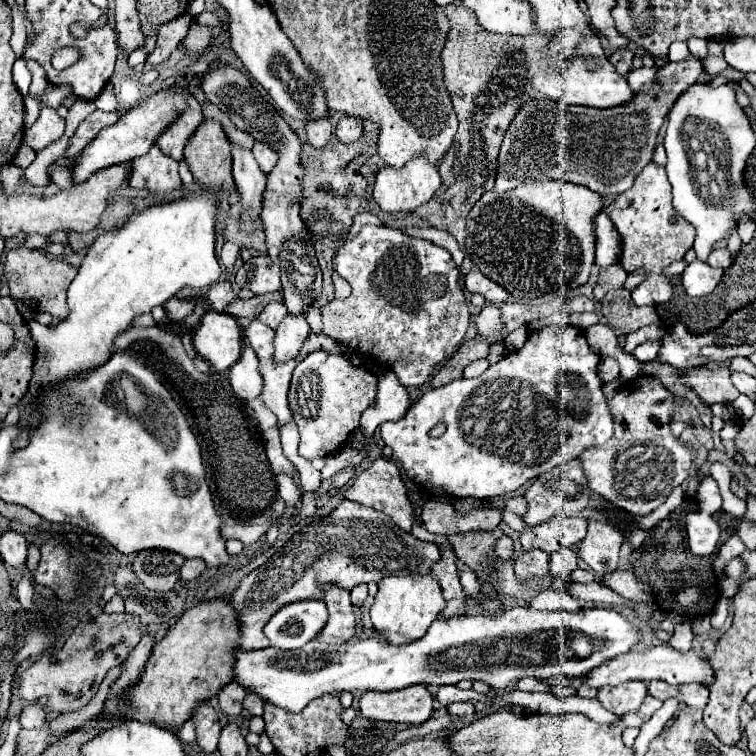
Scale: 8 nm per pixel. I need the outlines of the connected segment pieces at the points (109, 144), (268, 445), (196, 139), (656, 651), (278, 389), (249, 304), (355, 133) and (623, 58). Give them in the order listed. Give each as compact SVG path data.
M175 88L167 90L167 92L161 90L155 96L147 98L143 104L131 108L127 114L123 114L119 118L117 124L113 124L109 128L103 128L95 136L95 140L75 158L73 180L83 182L97 170L103 170L103 168L109 168L109 166L115 166L115 164L125 164L125 162L129 162L137 156L147 154L147 150L151 148L155 138L161 134L161 130L165 126L169 126L183 108L185 108L185 94L181 90L175 90Z
M271 428L265 436L265 452L267 452L267 458L269 458L269 464L273 470L283 470L283 472L289 472L293 474L293 464L285 458L283 450L281 450L281 440L279 440L279 428Z
M205 118L185 146L185 160L195 180L205 188L233 192L231 144L219 122Z
M659 644L659 646L651 646L647 650L631 650L619 658L613 658L611 662L605 662L603 666L591 670L591 674L585 676L585 684L593 686L593 688L603 688L603 686L617 686L623 684L625 680L643 680L643 682L651 682L651 680L665 680L667 684L687 684L687 682L701 682L711 686L715 682L715 672L711 668L711 664L697 652L697 650L689 650L689 652L679 652L669 644Z
M295 360L285 362L283 366L275 366L273 362L269 362L261 372L263 380L265 380L265 388L263 388L261 400L277 416L279 424L287 424L287 422L293 420L289 404L287 404L287 392L289 392L291 372L293 372L295 364L297 364Z
M281 292L263 294L263 296L253 296L251 300L241 300L241 298L237 298L237 300L233 300L231 304L227 304L227 306L223 308L223 312L229 314L229 316L233 316L233 318L255 318L255 316L263 310L263 306L267 306L267 302L271 302L271 300L283 300Z
M345 116L339 120L337 124L337 130L335 130L335 136L341 140L341 142L355 142L359 136L361 136L363 128L361 128L361 118L351 118L351 116Z
M621 48L621 50L617 50L617 52L613 52L611 56L609 56L609 60L613 62L613 66L615 66L615 70L621 74L621 76L625 76L629 70L631 70L631 62L633 62L633 52L629 50L629 48Z

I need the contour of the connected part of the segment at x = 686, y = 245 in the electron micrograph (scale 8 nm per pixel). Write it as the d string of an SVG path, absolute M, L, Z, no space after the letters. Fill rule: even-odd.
M649 162L637 176L635 184L619 194L603 212L609 214L617 232L621 234L621 262L627 272L637 268L647 270L645 282L633 290L633 300L637 304L661 304L671 298L671 284L661 270L675 260L681 260L695 242L695 226L689 224L671 202L671 184L665 176L665 166Z

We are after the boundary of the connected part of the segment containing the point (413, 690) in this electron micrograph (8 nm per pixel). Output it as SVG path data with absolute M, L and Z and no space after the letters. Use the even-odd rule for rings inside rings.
M409 686L397 692L363 692L359 710L369 720L423 724L433 714L433 696L425 686Z

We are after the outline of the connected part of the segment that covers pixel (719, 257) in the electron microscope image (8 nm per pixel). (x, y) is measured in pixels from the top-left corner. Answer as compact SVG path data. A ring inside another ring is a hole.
M725 246L713 248L711 254L709 254L709 258L707 258L707 262L709 262L711 266L715 266L715 268L723 268L723 270L725 270L729 264L732 264L729 248L725 248Z

